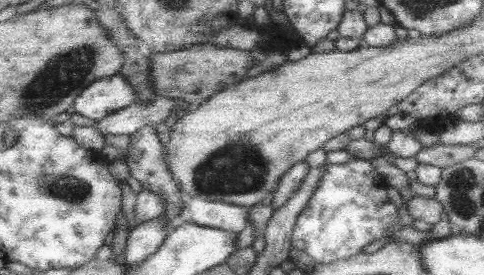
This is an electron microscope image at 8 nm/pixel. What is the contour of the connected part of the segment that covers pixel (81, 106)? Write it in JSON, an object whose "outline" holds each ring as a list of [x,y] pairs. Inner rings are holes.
{"outline":[[[120,74],[102,78],[85,87],[73,102],[74,112],[99,121],[108,114],[137,102],[135,87]]]}

